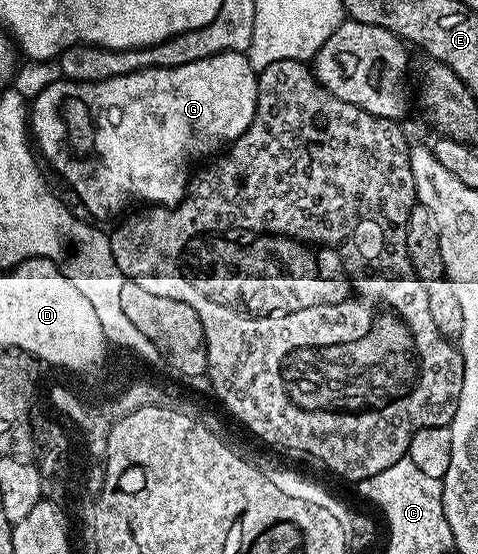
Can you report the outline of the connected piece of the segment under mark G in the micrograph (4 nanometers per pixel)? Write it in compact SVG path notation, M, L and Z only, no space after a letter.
M226 51L222 54L212 55L206 59L194 60L193 63L179 64L177 67L146 67L143 70L132 71L126 75L114 76L101 82L74 82L58 80L46 88L30 102L30 138L38 151L39 157L45 163L56 169L56 174L76 193L76 198L96 218L112 218L115 214L123 215L129 208L137 204L155 204L158 206L179 206L188 192L190 170L188 162L196 162L199 158L207 159L244 135L246 128L254 120L256 101L258 100L258 84L256 79L258 71L250 64L247 53Z

